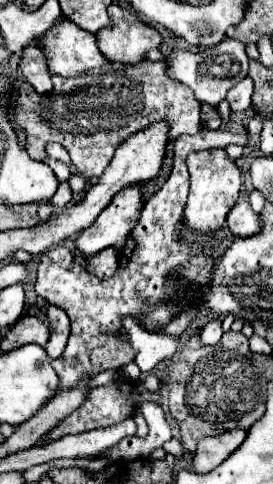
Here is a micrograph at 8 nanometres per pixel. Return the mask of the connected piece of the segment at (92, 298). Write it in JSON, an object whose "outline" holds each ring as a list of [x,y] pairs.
{"outline":[[[202,129],[198,135],[180,135],[174,141],[174,167],[166,183],[158,193],[154,193],[142,207],[140,219],[130,233],[132,243],[128,243],[120,255],[120,267],[110,279],[98,279],[88,273],[76,261],[66,247],[54,247],[42,255],[38,265],[36,293],[44,297],[50,305],[56,305],[66,311],[72,323],[72,333],[66,345],[66,351],[60,359],[52,361],[52,367],[60,375],[60,389],[74,387],[84,373],[96,375],[104,369],[120,369],[134,359],[130,343],[118,339],[114,333],[122,327],[122,317],[136,317],[144,303],[166,301],[176,297],[192,283],[208,281],[208,273],[214,265],[212,249],[208,243],[204,247],[186,247],[178,245],[180,241],[180,223],[184,221],[184,205],[188,193],[188,169],[186,155],[192,151],[202,151],[210,147],[226,147],[230,143],[240,143],[248,135],[232,135],[228,131],[210,131]]]}

